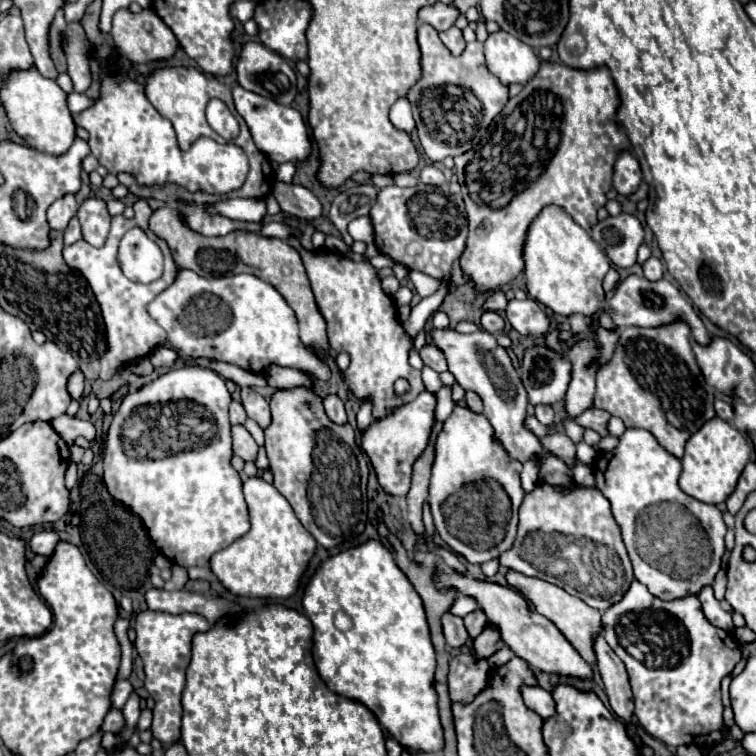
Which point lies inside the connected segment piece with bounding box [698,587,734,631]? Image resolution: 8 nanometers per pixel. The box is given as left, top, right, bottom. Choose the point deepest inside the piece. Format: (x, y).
(713, 612)

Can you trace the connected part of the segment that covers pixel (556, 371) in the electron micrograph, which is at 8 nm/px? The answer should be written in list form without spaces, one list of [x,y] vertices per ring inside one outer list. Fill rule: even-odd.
[[[532,345],[524,351],[520,379],[528,401],[536,405],[554,405],[562,401],[572,379],[572,363],[546,345]]]

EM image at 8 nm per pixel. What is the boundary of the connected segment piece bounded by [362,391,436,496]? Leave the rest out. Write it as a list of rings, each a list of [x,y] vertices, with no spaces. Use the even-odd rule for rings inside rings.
[[[422,391],[414,401],[396,407],[382,419],[374,419],[362,431],[362,449],[374,465],[378,482],[385,492],[394,496],[408,494],[412,481],[412,465],[422,455],[430,439],[430,431],[434,425],[434,407],[436,397],[428,391]]]

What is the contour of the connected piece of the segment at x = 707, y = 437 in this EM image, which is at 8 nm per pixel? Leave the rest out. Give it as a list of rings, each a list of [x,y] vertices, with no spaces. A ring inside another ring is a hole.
[[[720,417],[706,421],[688,441],[682,457],[682,473],[680,473],[680,489],[704,503],[722,503],[736,489],[738,477],[750,459],[750,445],[744,435],[726,423]]]

